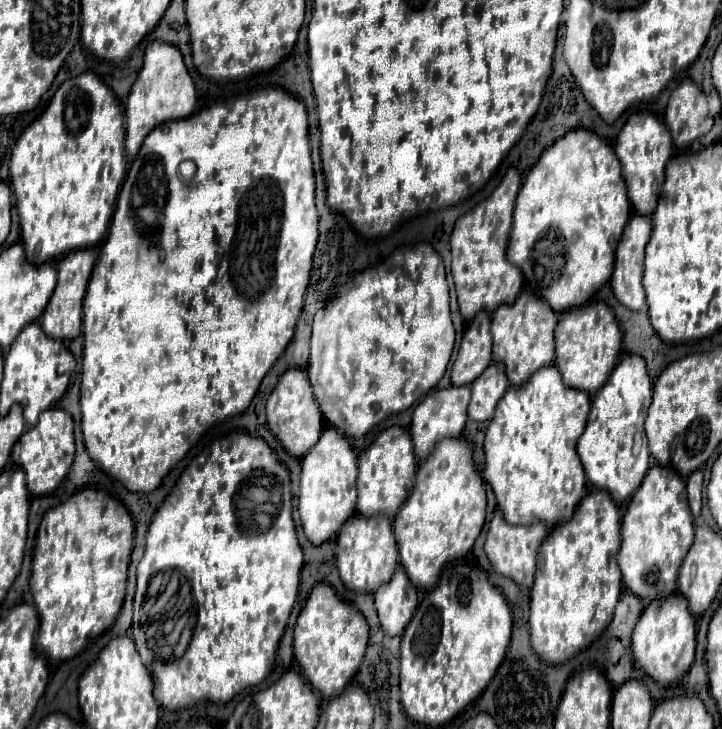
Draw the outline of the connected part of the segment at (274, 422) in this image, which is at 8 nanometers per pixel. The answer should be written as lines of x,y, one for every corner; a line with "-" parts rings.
290,368
278,378
276,388
268,396
266,416
268,416
268,428
278,438
282,448
294,458
304,458
308,450
318,442
324,430
320,410
316,408
316,398
312,396
312,386
308,384
308,374
296,368

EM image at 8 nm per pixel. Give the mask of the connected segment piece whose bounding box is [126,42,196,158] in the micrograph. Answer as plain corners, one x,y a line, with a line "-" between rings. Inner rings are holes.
154,42
148,46
144,56
144,66
138,74
138,80
132,86
132,92
126,98
126,152
134,158
156,124
172,118
188,118
196,108
196,90
194,82
186,72
182,54
172,44

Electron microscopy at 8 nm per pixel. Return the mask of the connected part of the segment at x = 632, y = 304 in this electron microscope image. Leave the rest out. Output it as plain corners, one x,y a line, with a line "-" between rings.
634,214
624,228
624,236
616,248
616,268
612,272
612,292
618,302
630,310
642,310
646,306
646,294
642,286
644,250
652,234
652,222
648,216

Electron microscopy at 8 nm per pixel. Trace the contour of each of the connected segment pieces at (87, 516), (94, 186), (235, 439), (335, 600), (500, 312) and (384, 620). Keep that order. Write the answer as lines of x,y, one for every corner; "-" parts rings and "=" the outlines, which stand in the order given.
86,488
74,494
64,504
44,514
36,536
32,578
30,578
30,592
40,618
40,628
36,638
38,654
44,654
52,662
70,660
88,642
104,634
114,624
126,596
132,542
134,542
134,524
124,504
94,488
=
92,72
66,80
56,90
44,114
22,132
10,158
10,182
28,260
46,264
68,252
92,248
104,240
124,174
124,116
112,90
=
232,432
232,434
216,440
210,450
202,452
200,456
196,456
190,462
190,466
184,470
184,474
176,482
174,490
170,492
170,496
166,496
166,500
154,514
150,528
148,528
148,536
146,536
146,552
138,564
138,588
136,588
136,596
134,596
132,640
136,644
136,650
138,650
144,666
150,670
150,674
154,678
154,696
164,710
174,712
180,708
192,708
198,702
226,704
240,690
244,690
248,686
256,686
274,670
276,650
278,650
280,638
284,634
288,616
296,602
296,594
298,594
298,586
300,586
300,568
302,568
302,548
296,538
290,500
292,500
290,474
276,460
276,454
270,450
270,446
264,440
252,438
246,432
=
316,584
310,592
296,628
294,628
294,660
304,678
324,696
334,698
344,692
350,678
358,672
368,646
368,624
360,612
342,602
328,584
=
522,292
512,306
502,304
492,314
492,360
504,364
504,372
512,386
526,384
532,374
544,366
554,364
554,328
558,324
558,314
544,304
538,296
=
398,566
396,576
384,584
384,588
378,588
374,600
382,630
388,636
400,636
414,616
418,606
418,592
412,588
406,572

